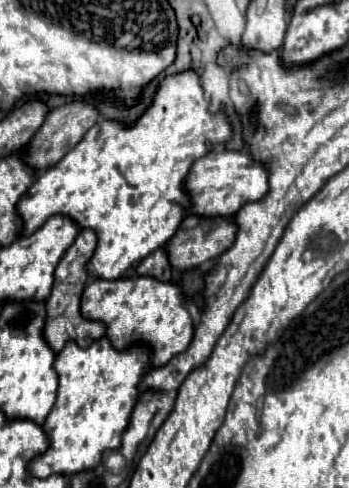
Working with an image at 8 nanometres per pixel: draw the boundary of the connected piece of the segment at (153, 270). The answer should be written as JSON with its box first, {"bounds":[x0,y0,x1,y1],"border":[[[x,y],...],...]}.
{"bounds":[136,248,172,282],"border":[[[160,248],[152,254],[148,254],[136,268],[138,276],[150,276],[150,278],[156,278],[160,282],[170,282],[172,280],[172,266],[166,258],[166,252]]]}

